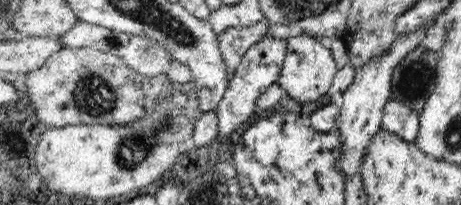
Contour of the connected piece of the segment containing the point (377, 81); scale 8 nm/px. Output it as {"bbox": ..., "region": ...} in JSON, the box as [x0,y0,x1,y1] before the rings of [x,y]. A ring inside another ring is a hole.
{"bbox":[337,16,440,175],"region":[[[433,16],[428,22],[421,27],[410,31],[402,36],[397,36],[396,40],[383,52],[364,63],[359,69],[355,70],[353,81],[344,89],[343,107],[340,110],[337,129],[341,134],[341,142],[343,142],[343,153],[337,161],[337,168],[345,175],[353,175],[360,173],[360,163],[365,148],[369,145],[373,135],[381,128],[381,119],[383,115],[383,107],[391,100],[391,81],[395,67],[407,57],[411,51],[415,51],[417,47],[423,44],[423,38],[427,35],[427,31],[431,27],[440,23],[439,17]]]}

